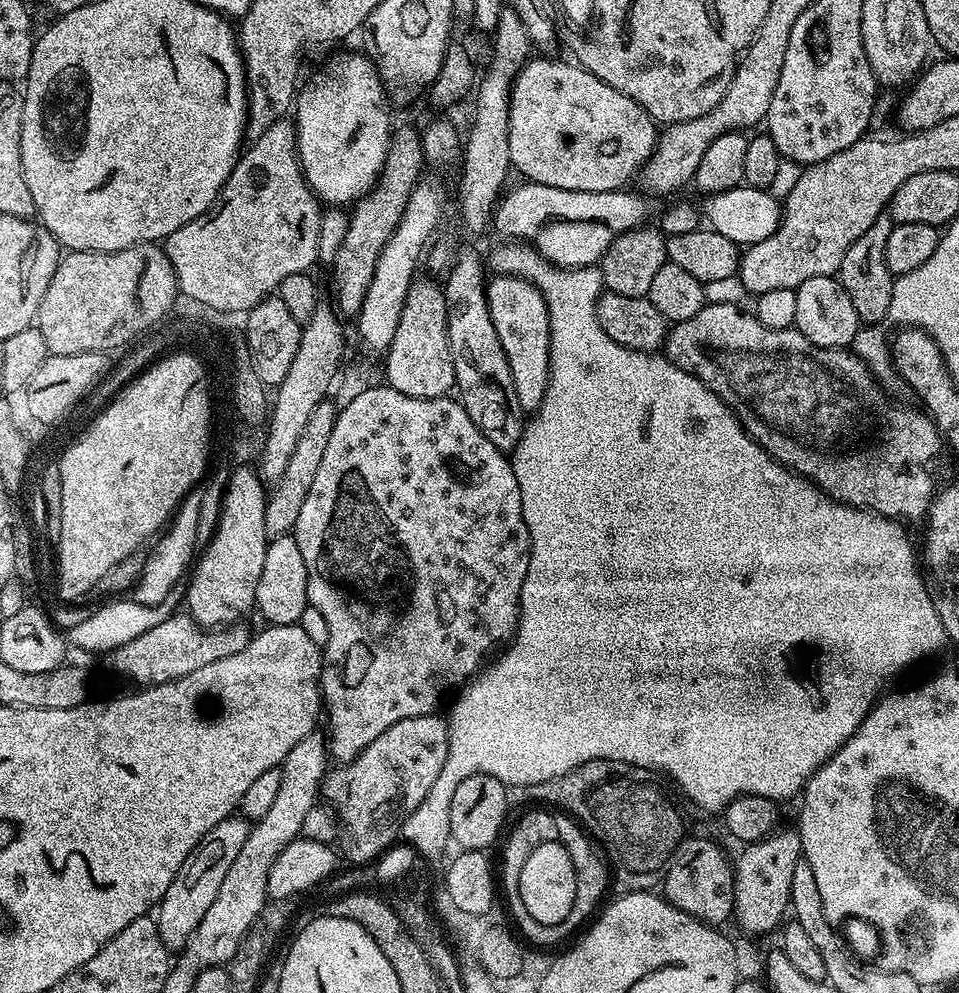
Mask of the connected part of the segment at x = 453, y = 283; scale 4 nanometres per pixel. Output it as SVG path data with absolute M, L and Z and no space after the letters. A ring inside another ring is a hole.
M468 248L461 249L445 280L443 289L448 304L448 344L451 346L459 399L482 434L501 452L511 453L515 451L524 431L524 411L514 390L509 360L490 318L486 275L479 256Z

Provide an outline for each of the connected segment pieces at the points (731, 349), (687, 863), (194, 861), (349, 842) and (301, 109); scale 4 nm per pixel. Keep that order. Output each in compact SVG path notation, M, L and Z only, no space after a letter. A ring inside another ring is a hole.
M712 302L705 303L704 308L698 310L698 314L694 314L694 318L673 323L664 338L662 352L669 364L686 370L692 376L697 376L737 416L741 426L748 431L748 435L763 446L773 460L786 468L791 468L805 480L811 480L830 499L838 501L839 504L849 504L851 508L876 512L879 516L891 516L893 520L901 522L923 521L927 517L928 505L938 492L936 480L932 477L932 456L938 455L940 448L942 452L941 434L933 424L931 416L925 414L919 407L916 409L907 408L904 404L891 404L884 397L883 390L876 385L879 383L874 379L868 365L855 352L842 348L816 348L800 332L786 328L770 330L762 326L762 322L758 322L751 311L743 312L732 304L712 304Z
M685 839L676 849L663 876L662 895L678 910L713 926L724 926L720 924L733 919L734 868L714 841Z
M233 814L226 817L222 822L218 822L218 826L214 826L214 830L210 830L201 838L196 849L186 858L186 862L178 866L178 874L174 874L170 890L166 890L154 912L158 934L169 953L183 953L190 934L194 934L202 918L206 918L206 910L210 910L222 881L226 879L226 870L230 870L234 858L238 858L238 853L242 851L249 827L249 821L245 820L243 815Z
M429 714L394 722L394 726L382 730L353 760L333 767L322 781L322 796L325 801L336 803L334 812L338 817L338 844L342 852L344 847L354 863L364 864L367 860L375 861L395 845L404 819L422 806L438 774L442 774L447 753L447 719L440 714ZM356 831L364 835L364 848L356 848Z
M363 51L344 52L336 56L308 85L299 89L294 101L296 142L300 149L300 165L304 177L317 200L328 206L352 206L376 187L384 169L388 145L392 143L394 127L388 113L390 96L386 91L376 65Z

